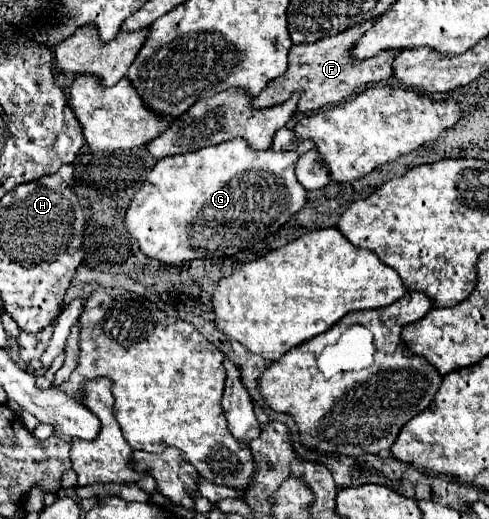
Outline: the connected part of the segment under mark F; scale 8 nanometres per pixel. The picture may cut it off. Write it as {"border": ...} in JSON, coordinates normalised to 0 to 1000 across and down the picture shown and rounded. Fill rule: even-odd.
{"border":[[[753,39],[748,46],[728,46],[712,54],[708,62],[695,62],[691,69],[671,69],[658,73],[642,85],[605,85],[593,92],[589,104],[589,135],[581,146],[560,150],[524,189],[519,204],[528,208],[552,208],[564,200],[585,197],[601,177],[618,173],[618,185],[638,185],[642,189],[642,212],[654,212],[663,204],[691,200],[699,193],[712,193],[728,177],[736,177],[744,166],[769,162],[769,158],[789,158],[802,150],[802,119],[818,96],[785,96],[761,112],[748,116],[728,116],[720,112],[720,92],[728,89],[732,73],[761,54],[765,39]]]}

